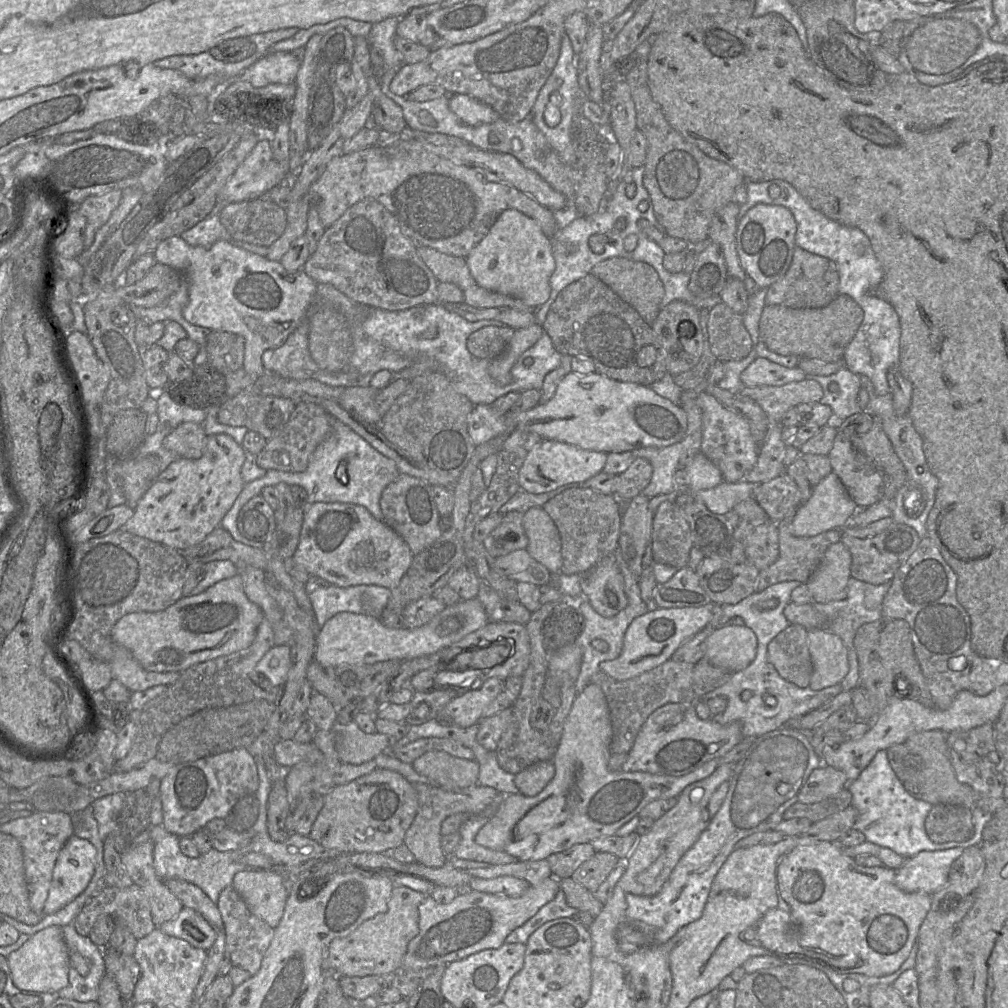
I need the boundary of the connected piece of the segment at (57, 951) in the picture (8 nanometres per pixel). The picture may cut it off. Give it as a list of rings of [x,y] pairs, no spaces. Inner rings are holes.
[[[50,926],[31,935],[17,950],[7,957],[13,981],[22,990],[58,992],[69,983],[69,948],[63,938],[62,927]]]

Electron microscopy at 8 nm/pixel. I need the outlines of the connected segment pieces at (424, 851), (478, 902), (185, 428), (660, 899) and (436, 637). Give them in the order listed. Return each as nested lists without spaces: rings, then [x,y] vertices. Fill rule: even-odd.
[[[384,752],[374,758],[377,768],[388,769],[399,773],[417,791],[418,811],[407,829],[403,844],[411,851],[415,861],[426,867],[444,866],[448,857],[441,848],[441,824],[450,815],[463,813],[467,815],[481,814],[501,794],[494,788],[475,784],[460,790],[447,790],[430,782],[425,776],[419,775],[412,765],[395,758],[391,753]]]
[[[552,876],[530,886],[519,897],[463,890],[451,903],[440,904],[431,894],[427,894],[419,905],[419,932],[408,943],[400,970],[447,966],[482,950],[499,948],[513,930],[522,926],[541,907],[552,901],[559,890],[559,880]]]
[[[184,422],[164,437],[162,446],[179,458],[199,459],[203,455],[206,437],[201,424]]]
[[[797,581],[781,582],[760,593],[753,593],[737,604],[722,605],[720,627],[729,625],[729,620],[734,617],[741,617],[745,626],[757,637],[757,654],[746,669],[732,673],[727,683],[698,700],[726,698],[726,709],[714,720],[723,725],[737,722],[741,725],[744,738],[756,739],[734,766],[729,790],[720,809],[681,857],[660,892],[649,897],[626,894],[627,924],[617,932],[619,947],[624,952],[663,944],[682,927],[698,920],[704,911],[713,880],[736,844],[780,823],[785,811],[798,802],[798,793],[811,772],[823,764],[810,743],[810,734],[786,725],[829,702],[843,691],[840,683],[818,691],[809,687],[800,688],[783,679],[768,660],[769,643],[790,625],[783,612],[791,602],[792,591],[799,585]],[[770,599],[777,599],[777,607],[760,609],[760,604]]]
[[[477,598],[461,600],[455,605],[447,606],[428,623],[417,628],[388,628],[378,617],[341,612],[318,629],[313,660],[334,668],[340,665],[373,665],[387,660],[403,662],[449,649],[488,622],[485,609]]]

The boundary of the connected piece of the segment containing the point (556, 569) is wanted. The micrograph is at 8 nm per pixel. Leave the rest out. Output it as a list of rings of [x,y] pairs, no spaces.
[[[532,507],[524,513],[522,526],[529,540],[527,552],[552,575],[561,574],[561,538],[548,513],[543,507]]]

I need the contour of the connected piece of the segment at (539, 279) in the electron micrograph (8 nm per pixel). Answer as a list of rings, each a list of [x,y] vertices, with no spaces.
[[[515,209],[504,210],[497,218],[488,234],[466,257],[471,275],[477,284],[487,290],[509,295],[522,300],[536,311],[550,296],[550,278],[555,270],[553,242],[539,224],[529,216]]]

